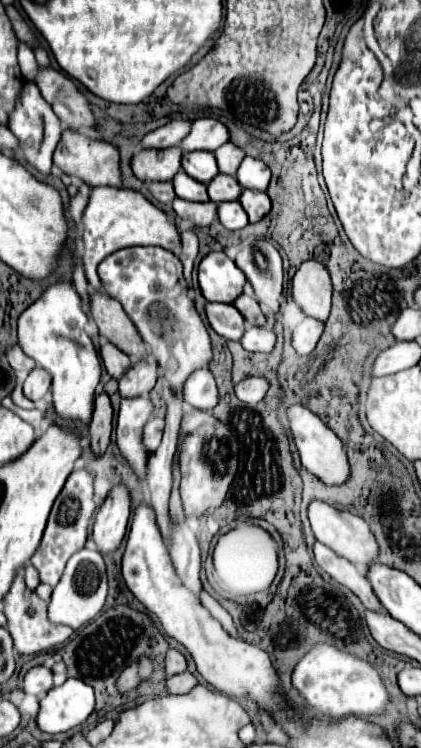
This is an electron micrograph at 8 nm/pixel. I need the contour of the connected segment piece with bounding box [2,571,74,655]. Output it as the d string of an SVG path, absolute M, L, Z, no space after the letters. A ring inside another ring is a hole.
M20 571L20 575L16 575L8 595L4 595L4 615L8 619L6 629L10 631L12 639L14 639L14 647L18 653L22 655L34 655L40 651L50 651L52 647L64 645L68 641L68 637L74 633L72 627L64 627L58 623L52 623L46 615L46 607L48 603L42 601L32 589L26 587L24 583L24 571Z

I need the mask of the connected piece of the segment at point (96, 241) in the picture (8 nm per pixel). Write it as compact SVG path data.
M94 187L88 207L82 217L84 223L84 267L88 283L100 289L100 279L96 277L98 263L108 257L110 253L132 247L132 245L160 245L168 251L172 251L176 245L180 245L180 235L176 225L168 219L168 215L152 205L140 191L132 189L116 189L116 187Z

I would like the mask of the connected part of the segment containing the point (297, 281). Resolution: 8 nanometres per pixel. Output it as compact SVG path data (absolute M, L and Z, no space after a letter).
M312 259L304 261L292 279L292 295L306 315L326 321L330 313L332 281L324 263Z

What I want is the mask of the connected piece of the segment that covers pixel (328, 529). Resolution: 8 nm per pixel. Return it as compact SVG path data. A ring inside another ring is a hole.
M312 501L308 507L308 517L314 529L314 535L320 543L324 543L326 547L330 547L332 551L336 551L336 555L348 559L350 563L356 563L356 567L360 567L360 571L368 571L368 567L372 563L376 563L376 555L378 555L378 543L376 537L372 535L368 523L364 523L364 519L360 519L358 515L350 513L350 511L340 511L334 509L322 501Z

